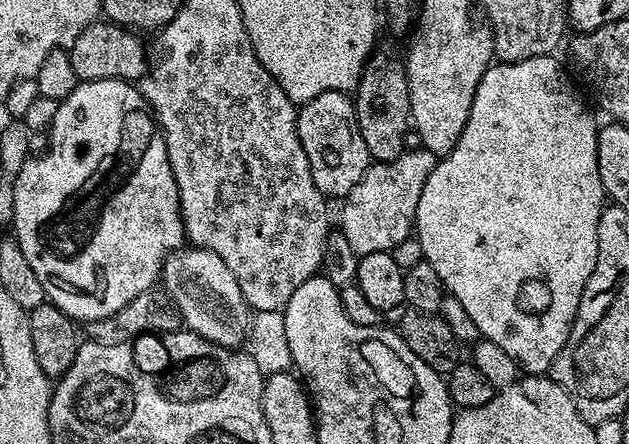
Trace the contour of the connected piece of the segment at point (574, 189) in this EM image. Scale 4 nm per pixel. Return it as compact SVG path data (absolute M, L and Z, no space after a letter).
M547 55L524 59L521 62L491 64L480 79L480 87L476 87L476 99L472 99L472 111L468 115L468 123L464 123L464 131L456 147L452 147L452 151L435 164L434 170L424 183L416 222L416 236L422 244L423 258L438 269L443 286L452 296L460 299L464 311L472 315L472 323L476 323L479 334L485 340L504 347L504 351L508 351L508 355L512 355L516 364L526 371L549 370L550 364L554 362L556 355L560 355L572 331L572 323L580 307L580 295L584 295L584 287L596 267L598 228L604 208L604 190L598 166L599 122L594 122L593 115L578 98L573 83L566 78L565 71L553 61L554 59L553 56Z

